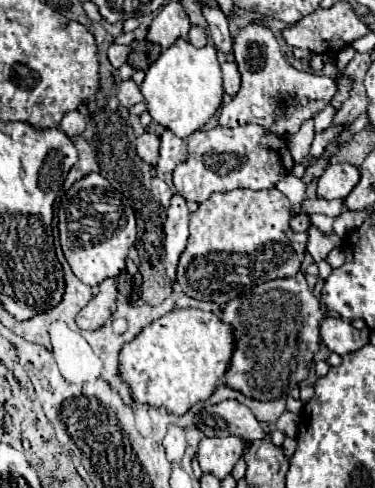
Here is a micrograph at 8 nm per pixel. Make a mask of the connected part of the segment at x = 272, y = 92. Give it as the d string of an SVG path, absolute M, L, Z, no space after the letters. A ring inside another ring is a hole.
M250 24L250 26L236 32L236 36L234 36L234 56L236 56L238 70L242 74L242 88L232 98L232 102L224 104L222 110L220 110L220 124L228 126L228 128L236 128L238 124L254 122L254 124L262 124L262 126L270 128L272 132L278 132L282 138L290 138L292 134L298 132L300 124L304 120L308 120L308 118L314 118L334 98L334 94L338 90L338 84L336 84L334 78L318 76L318 74L310 74L310 72L300 72L300 70L292 68L284 60L284 54L278 48L274 32L270 28L266 28L266 26L260 26L260 24ZM284 98L288 102L286 110L282 108Z

